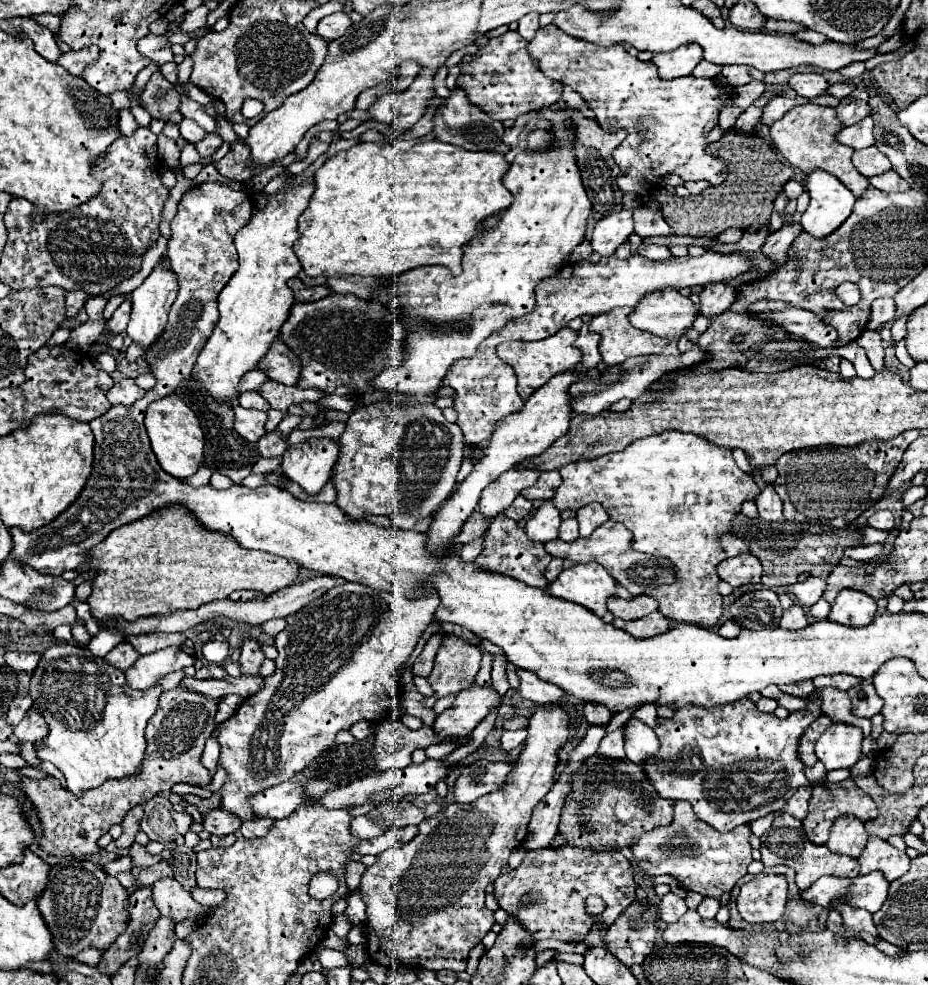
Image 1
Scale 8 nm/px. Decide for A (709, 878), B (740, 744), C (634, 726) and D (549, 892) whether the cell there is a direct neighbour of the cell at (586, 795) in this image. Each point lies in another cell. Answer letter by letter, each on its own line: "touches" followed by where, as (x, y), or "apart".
A: touches (657, 826)
B: touches (654, 786)
C: touches (634, 762)
D: touches (592, 848)

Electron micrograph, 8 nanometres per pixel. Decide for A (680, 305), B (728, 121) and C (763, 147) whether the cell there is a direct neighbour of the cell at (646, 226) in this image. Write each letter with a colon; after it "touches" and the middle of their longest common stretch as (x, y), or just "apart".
A: apart
B: apart
C: touches (666, 221)

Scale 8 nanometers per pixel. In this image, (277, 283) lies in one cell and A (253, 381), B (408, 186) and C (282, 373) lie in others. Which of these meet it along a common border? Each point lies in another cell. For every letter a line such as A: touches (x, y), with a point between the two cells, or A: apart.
A: touches (242, 379)
B: touches (297, 226)
C: touches (266, 352)

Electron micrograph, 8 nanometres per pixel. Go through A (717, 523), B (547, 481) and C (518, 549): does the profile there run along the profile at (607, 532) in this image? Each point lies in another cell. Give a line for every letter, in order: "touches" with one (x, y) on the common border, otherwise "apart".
A: touches (631, 540)
B: apart
C: touches (546, 551)

